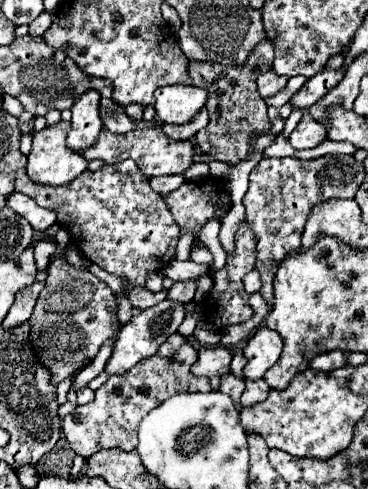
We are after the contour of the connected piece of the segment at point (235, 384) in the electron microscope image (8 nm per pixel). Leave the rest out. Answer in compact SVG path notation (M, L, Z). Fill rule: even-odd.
M232 374L222 376L222 386L220 386L220 392L228 394L228 396L232 398L234 406L236 406L238 410L242 408L242 406L240 406L240 396L242 396L242 392L244 392L244 380L240 380L240 378L232 376Z

